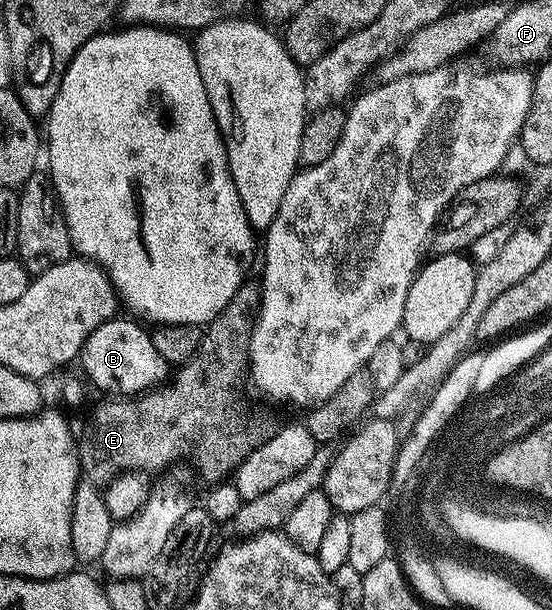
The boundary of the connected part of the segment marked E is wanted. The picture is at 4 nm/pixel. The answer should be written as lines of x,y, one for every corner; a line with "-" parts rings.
246,280
231,296
227,308
219,312
204,327
197,351
185,363
172,371
171,377
164,384
136,396
117,396
114,402
101,402
89,414
85,422
85,431
79,434
75,453
80,473
84,481
92,482
98,488
109,485
115,476
128,470
161,470
169,466
180,454
197,446
197,466
206,478
206,483
213,484
226,476
232,475
237,466
259,444
263,444
271,433
267,423
257,423
241,411
237,403
237,389
241,378
246,377
249,365
249,334
253,330
253,319
257,312
259,286
256,281

